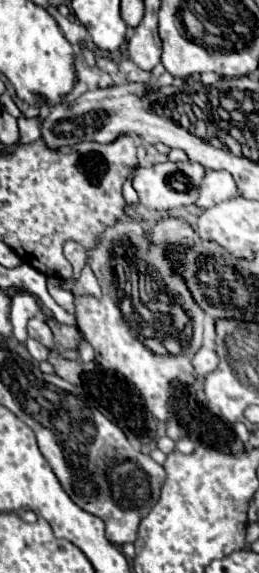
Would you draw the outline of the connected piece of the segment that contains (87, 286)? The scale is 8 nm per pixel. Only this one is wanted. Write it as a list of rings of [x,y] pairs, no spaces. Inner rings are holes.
[[[89,266],[83,268],[81,278],[77,278],[77,280],[65,280],[65,286],[67,286],[73,294],[83,294],[83,292],[89,292],[89,294],[95,294],[95,296],[101,294],[99,284],[97,284],[97,280],[95,280],[95,276],[93,276],[93,272],[91,272]]]

